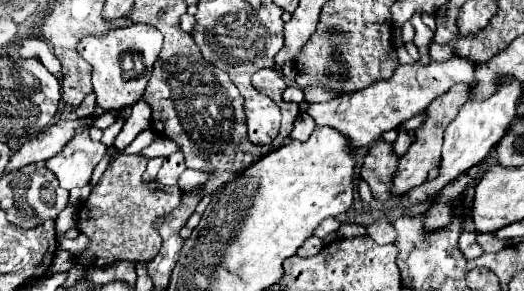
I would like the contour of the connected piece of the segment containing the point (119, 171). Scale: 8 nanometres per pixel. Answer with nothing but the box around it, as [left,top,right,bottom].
[75,155,181,267]

